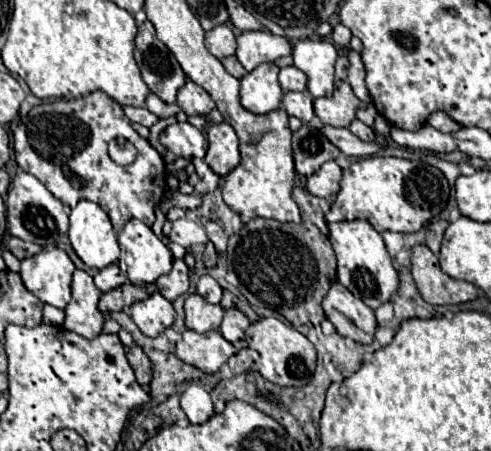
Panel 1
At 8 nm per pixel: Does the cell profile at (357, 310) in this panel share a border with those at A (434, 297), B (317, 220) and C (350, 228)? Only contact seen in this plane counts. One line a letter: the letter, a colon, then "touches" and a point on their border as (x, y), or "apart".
A: apart
B: touches (326, 294)
C: touches (355, 295)

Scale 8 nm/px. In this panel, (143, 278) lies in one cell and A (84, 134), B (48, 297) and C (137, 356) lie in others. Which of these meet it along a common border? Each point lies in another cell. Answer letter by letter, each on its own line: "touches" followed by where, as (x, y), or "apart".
A: touches (136, 219)
B: apart
C: apart

